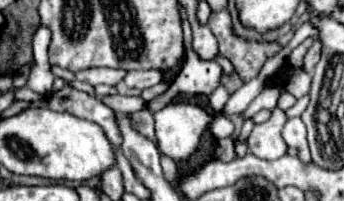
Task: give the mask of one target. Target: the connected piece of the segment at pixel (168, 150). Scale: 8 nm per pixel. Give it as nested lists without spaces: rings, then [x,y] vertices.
[[[172,102],[160,112],[156,112],[154,118],[156,118],[156,138],[160,144],[160,150],[174,160],[186,160],[190,154],[194,154],[194,150],[198,148],[200,136],[207,128],[217,139],[230,138],[234,131],[234,125],[228,117],[224,115],[213,117],[198,104],[190,104],[190,102]]]

